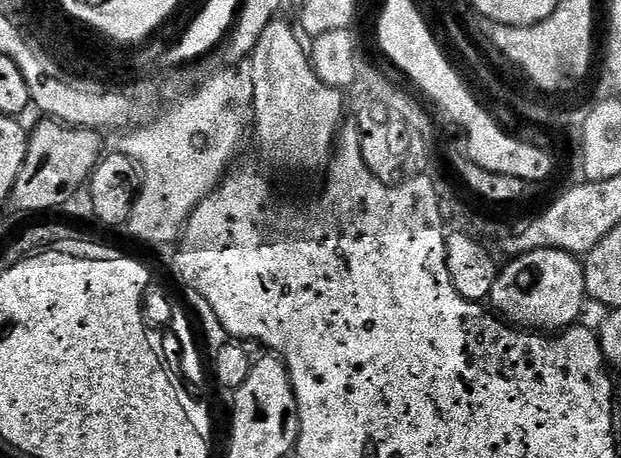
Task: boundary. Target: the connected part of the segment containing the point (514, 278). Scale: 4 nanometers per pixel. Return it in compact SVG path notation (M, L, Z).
M531 251L515 256L505 267L503 264L490 296L491 306L505 320L540 333L559 333L573 326L581 318L585 302L583 262L566 251Z

